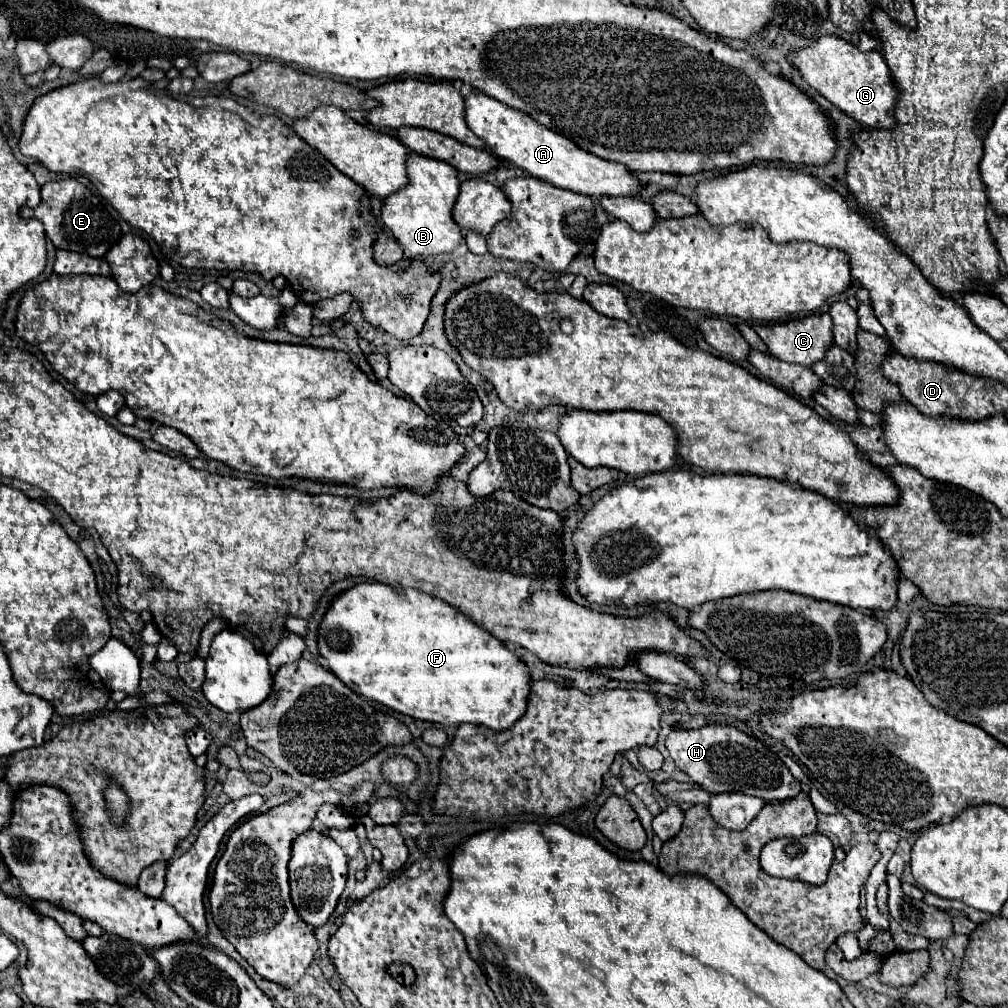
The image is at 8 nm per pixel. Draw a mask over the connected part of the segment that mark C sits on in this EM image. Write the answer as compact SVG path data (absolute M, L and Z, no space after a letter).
M815 313L803 319L793 319L789 323L755 325L755 331L765 341L773 357L787 363L799 363L805 367L813 367L817 361L823 361L827 349L833 345L833 319L829 313Z

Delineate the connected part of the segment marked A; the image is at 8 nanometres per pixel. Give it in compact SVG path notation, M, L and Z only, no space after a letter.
M479 91L465 97L465 119L469 129L475 131L475 135L487 143L487 149L495 157L499 157L501 161L513 167L527 171L535 179L589 197L603 197L603 195L639 197L643 191L639 179L623 163L605 161L589 151L583 151L571 139L547 129L531 115L507 107L501 101L487 97Z

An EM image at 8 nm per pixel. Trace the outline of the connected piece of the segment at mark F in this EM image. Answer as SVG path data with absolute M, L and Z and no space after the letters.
M383 583L353 585L329 603L317 629L317 645L319 655L329 663L329 671L351 691L413 719L441 725L479 723L505 729L523 715L527 703L531 679L519 655L511 653L463 613L451 609L451 605L417 589L407 589L405 593Z

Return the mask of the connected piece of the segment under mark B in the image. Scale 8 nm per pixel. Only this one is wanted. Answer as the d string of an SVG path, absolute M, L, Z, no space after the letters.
M411 153L407 159L409 185L387 197L381 207L381 219L391 237L403 249L405 261L423 261L435 255L455 251L463 241L463 229L453 221L453 207L459 195L459 173L449 163Z

